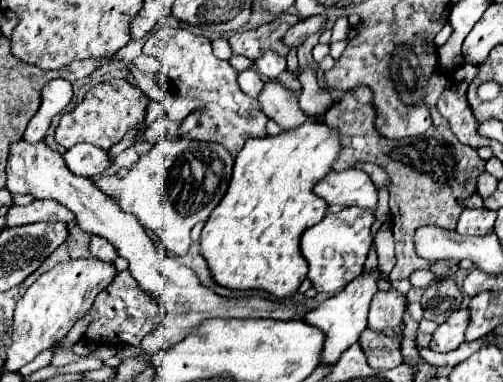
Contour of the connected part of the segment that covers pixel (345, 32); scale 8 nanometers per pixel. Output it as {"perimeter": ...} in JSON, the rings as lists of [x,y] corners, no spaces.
{"perimeter":[[[339,18],[339,20],[335,22],[335,26],[333,26],[333,36],[331,36],[331,40],[333,40],[333,42],[335,42],[335,40],[343,40],[343,38],[349,36],[349,32],[351,32],[351,26],[349,26],[347,18]]]}

